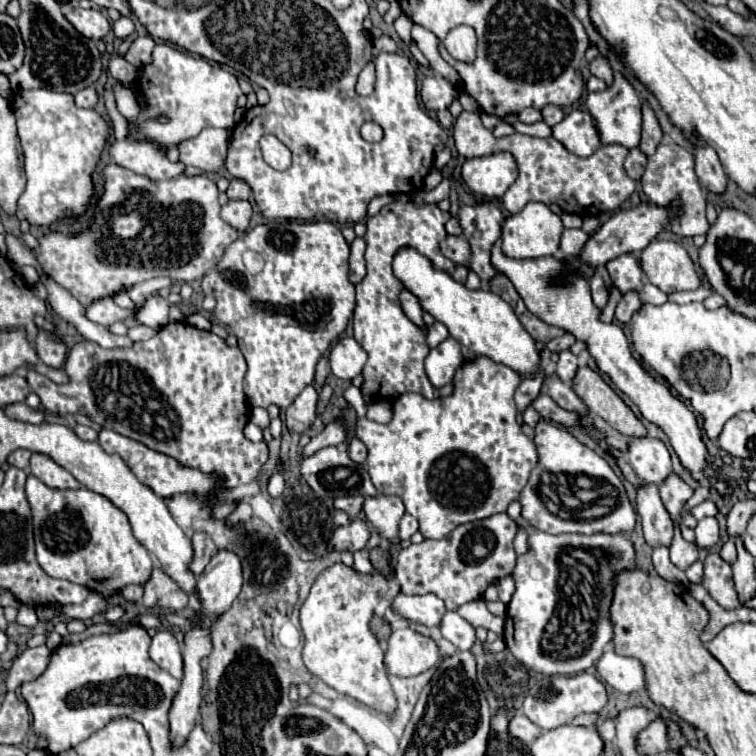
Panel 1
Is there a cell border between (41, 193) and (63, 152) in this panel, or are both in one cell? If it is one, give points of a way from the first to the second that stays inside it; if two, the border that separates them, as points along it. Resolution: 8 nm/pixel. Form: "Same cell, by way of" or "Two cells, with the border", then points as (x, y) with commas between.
Same cell, by way of (71, 157)

